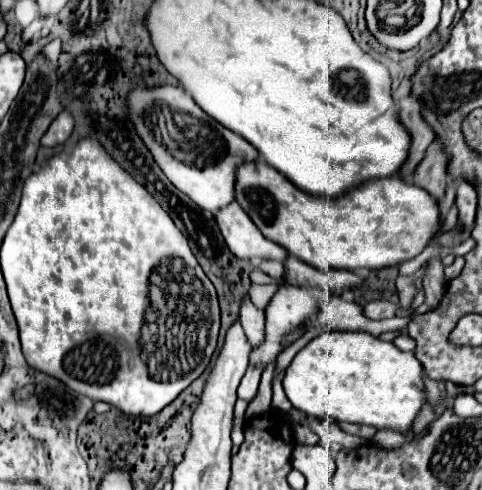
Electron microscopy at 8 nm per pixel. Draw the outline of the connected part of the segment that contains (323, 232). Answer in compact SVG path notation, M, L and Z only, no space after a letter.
M262 158L236 172L236 200L272 242L318 270L382 270L416 258L442 228L440 204L400 176L364 182L340 198L304 194Z

